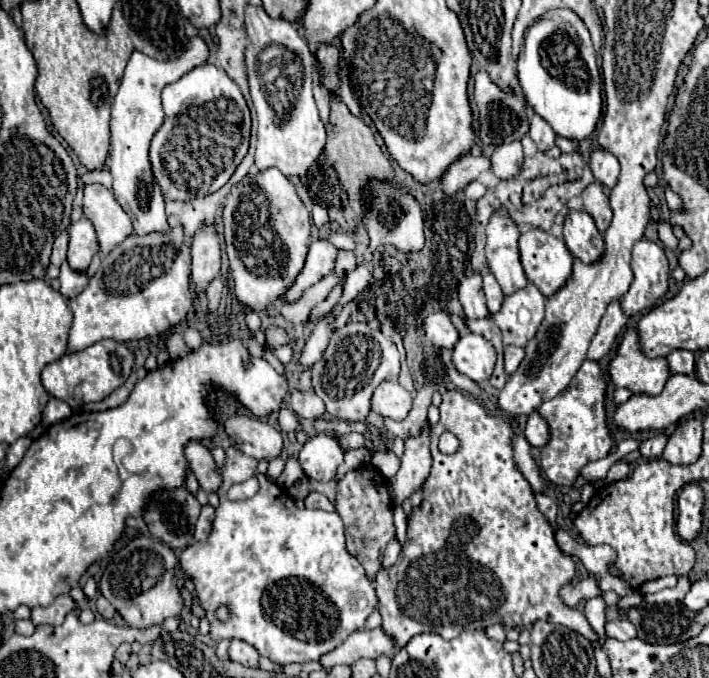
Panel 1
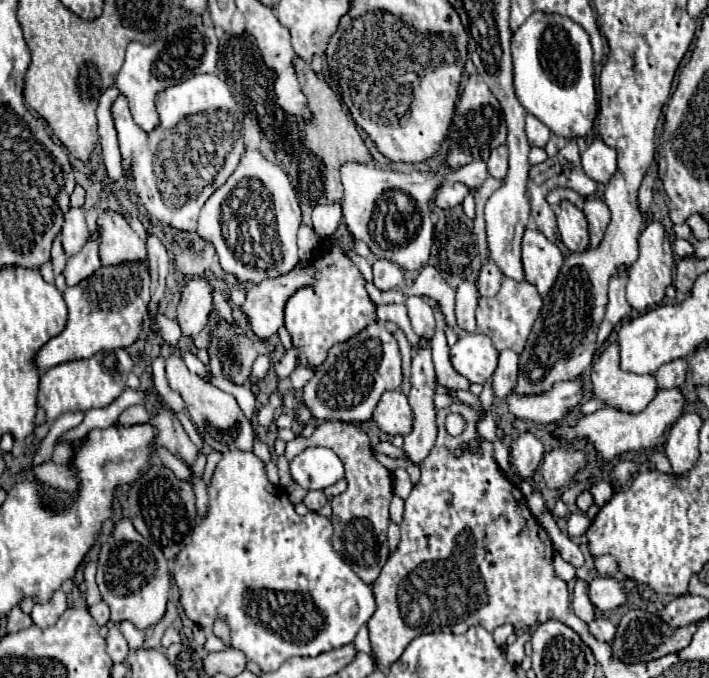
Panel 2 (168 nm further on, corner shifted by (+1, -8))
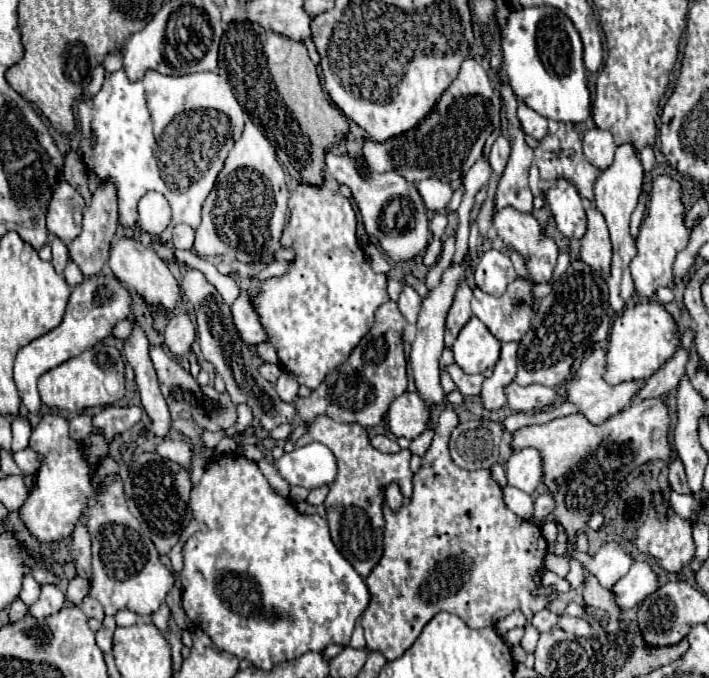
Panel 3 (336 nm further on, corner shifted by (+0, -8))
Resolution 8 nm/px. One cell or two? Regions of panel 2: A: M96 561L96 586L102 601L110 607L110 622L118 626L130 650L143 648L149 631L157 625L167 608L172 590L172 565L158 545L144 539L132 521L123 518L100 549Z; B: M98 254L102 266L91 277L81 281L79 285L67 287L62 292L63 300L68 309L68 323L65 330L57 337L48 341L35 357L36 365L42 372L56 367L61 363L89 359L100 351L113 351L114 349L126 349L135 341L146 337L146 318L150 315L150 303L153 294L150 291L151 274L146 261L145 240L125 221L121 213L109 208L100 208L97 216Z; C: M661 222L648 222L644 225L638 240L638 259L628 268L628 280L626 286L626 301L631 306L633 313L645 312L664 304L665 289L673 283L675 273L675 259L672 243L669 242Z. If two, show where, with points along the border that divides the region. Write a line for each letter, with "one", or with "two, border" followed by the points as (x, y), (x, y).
A: two, border (117, 625), (123, 620), (128, 620), (138, 629), (146, 632)
B: two, border (145, 260), (137, 259), (102, 266)
C: one

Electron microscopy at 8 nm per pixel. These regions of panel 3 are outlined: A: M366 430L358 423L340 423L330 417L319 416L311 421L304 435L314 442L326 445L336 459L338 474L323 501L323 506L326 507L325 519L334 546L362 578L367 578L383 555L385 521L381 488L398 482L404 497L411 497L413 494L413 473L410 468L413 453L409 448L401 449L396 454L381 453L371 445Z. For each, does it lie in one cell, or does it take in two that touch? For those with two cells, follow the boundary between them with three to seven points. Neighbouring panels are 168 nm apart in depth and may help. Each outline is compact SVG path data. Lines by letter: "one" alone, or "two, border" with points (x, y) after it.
A: one

